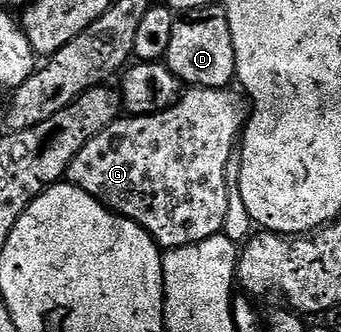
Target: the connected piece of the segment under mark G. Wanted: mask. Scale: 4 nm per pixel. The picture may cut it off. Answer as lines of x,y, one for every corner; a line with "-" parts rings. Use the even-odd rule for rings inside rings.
190,87
182,95
181,99
173,104
167,110
157,112
153,116
129,116
128,118
119,118
107,130
95,134
75,154
67,173
68,183
74,184
76,188
82,188
87,194
91,194
95,199
101,201
106,208
117,213
118,216
125,216
133,220
141,228
149,231
149,235
157,241
162,249
170,250
179,247
186,247
189,244
201,243
213,236
220,236
224,233
225,223
228,214
228,186
227,186
227,162
230,161
231,152
239,144
239,137
243,132
243,112
241,116
241,100
229,88
194,88

